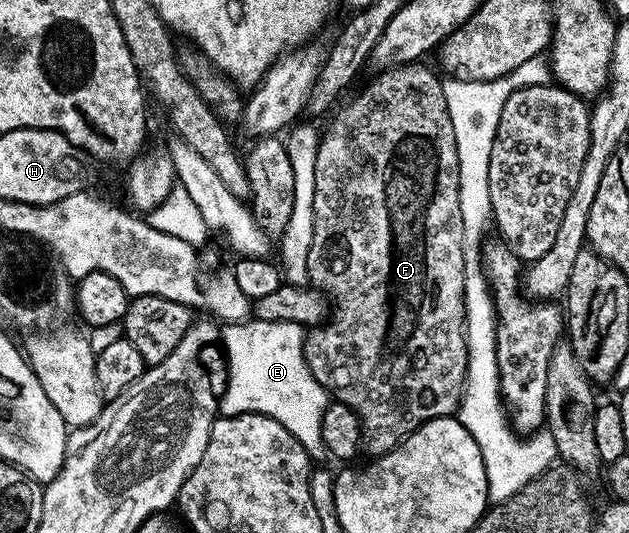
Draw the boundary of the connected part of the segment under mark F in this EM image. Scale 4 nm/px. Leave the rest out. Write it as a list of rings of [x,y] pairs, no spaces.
[[[423,62],[401,63],[399,67],[390,67],[387,71],[373,74],[372,80],[361,89],[360,95],[356,95],[344,108],[331,116],[332,124],[328,127],[328,132],[324,131],[320,136],[318,145],[317,160],[314,166],[314,241],[310,241],[310,261],[308,262],[308,281],[311,286],[318,291],[323,291],[329,300],[334,304],[331,308],[327,320],[319,327],[311,328],[304,337],[304,356],[308,362],[308,368],[314,377],[323,385],[325,391],[335,393],[336,390],[344,391],[338,395],[339,402],[350,405],[356,410],[356,415],[360,419],[360,429],[362,432],[362,443],[368,447],[369,456],[379,457],[385,455],[387,451],[393,451],[400,445],[402,440],[412,431],[417,431],[427,419],[437,419],[443,415],[455,416],[460,410],[460,401],[464,397],[464,385],[468,381],[468,337],[466,334],[466,320],[464,317],[464,247],[466,240],[464,237],[464,222],[462,221],[462,205],[460,204],[460,178],[458,177],[458,149],[454,141],[454,125],[450,121],[450,109],[446,105],[446,93],[441,76],[436,76],[428,67],[423,67]]]

